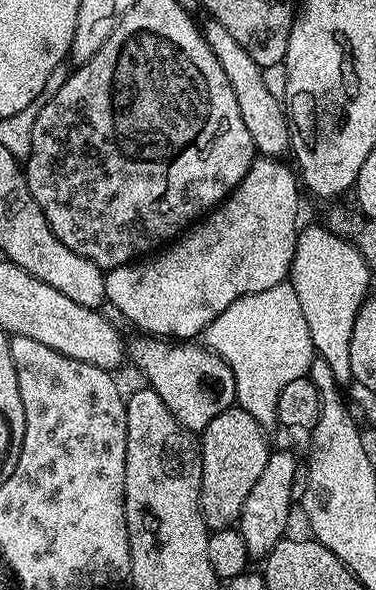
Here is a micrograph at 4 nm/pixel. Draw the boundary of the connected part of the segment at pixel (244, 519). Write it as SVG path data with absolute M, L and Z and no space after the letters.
M270 451L267 466L263 466L263 474L259 474L255 486L251 486L251 494L247 494L247 502L243 502L239 513L239 531L247 546L250 557L264 558L270 550L286 535L285 527L289 524L289 507L294 507L293 479L297 473L299 461L289 452Z

